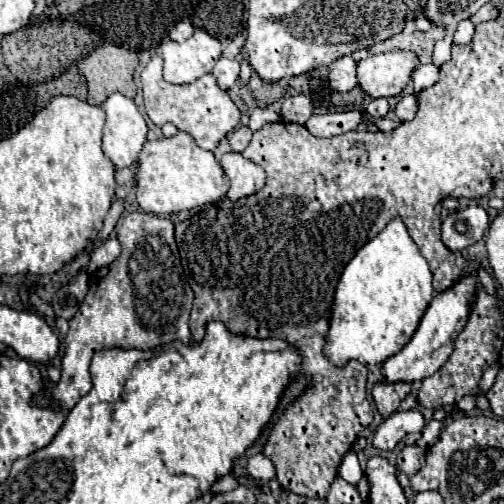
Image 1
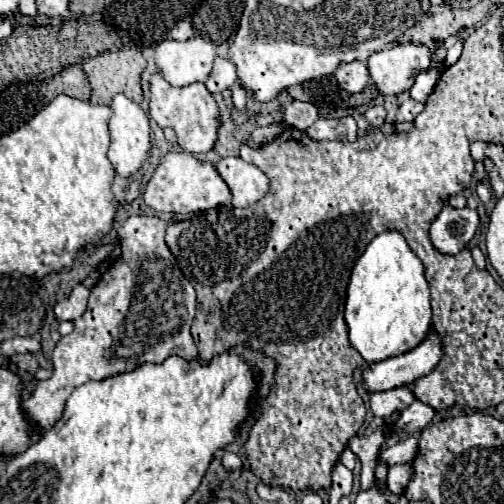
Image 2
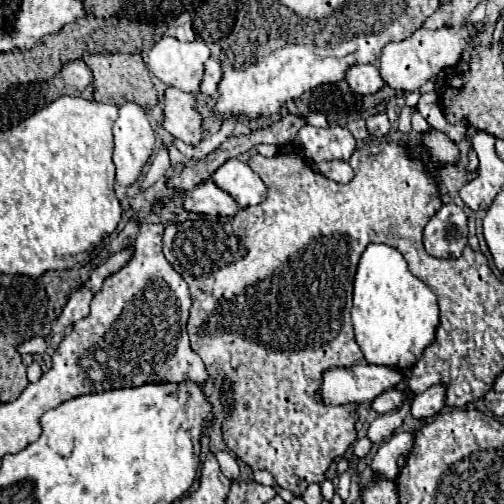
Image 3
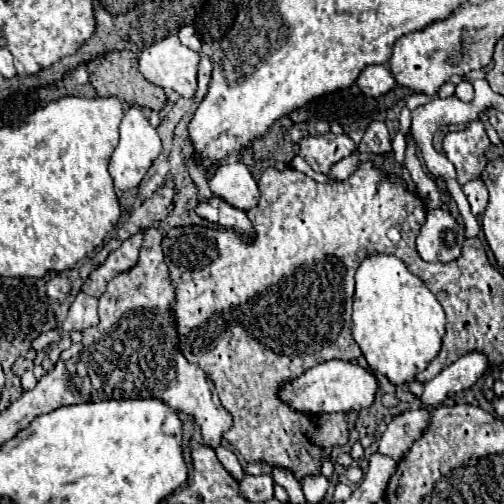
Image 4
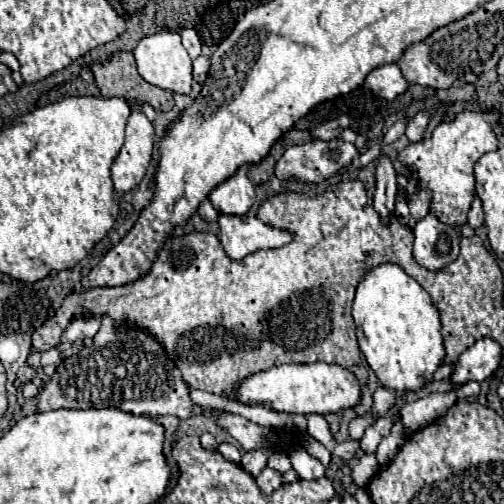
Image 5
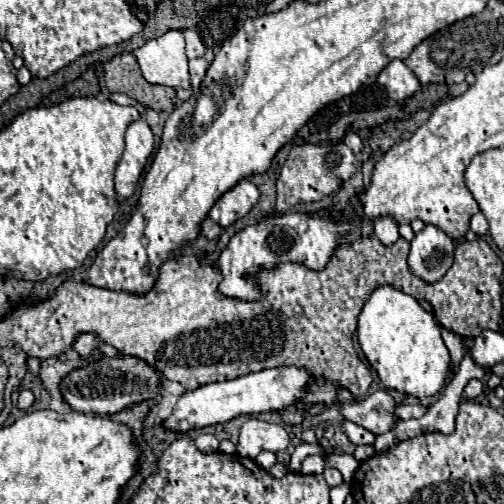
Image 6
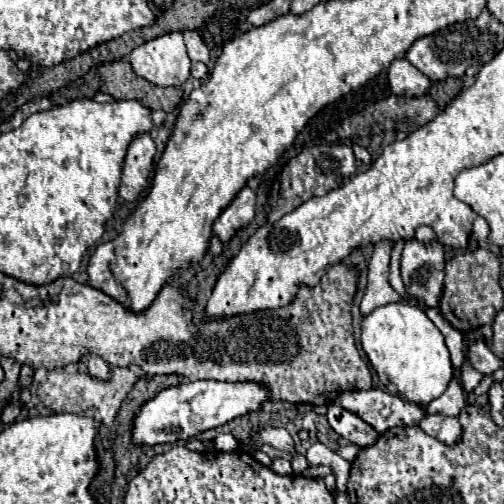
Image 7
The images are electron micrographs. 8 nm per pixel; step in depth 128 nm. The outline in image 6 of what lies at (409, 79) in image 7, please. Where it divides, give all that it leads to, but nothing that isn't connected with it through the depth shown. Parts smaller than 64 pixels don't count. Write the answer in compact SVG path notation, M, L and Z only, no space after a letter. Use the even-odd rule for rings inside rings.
M392 60L380 74L378 74L378 84L386 88L388 96L394 102L402 102L406 98L410 98L418 88L420 82L416 80L416 76L406 68L406 64L402 60Z

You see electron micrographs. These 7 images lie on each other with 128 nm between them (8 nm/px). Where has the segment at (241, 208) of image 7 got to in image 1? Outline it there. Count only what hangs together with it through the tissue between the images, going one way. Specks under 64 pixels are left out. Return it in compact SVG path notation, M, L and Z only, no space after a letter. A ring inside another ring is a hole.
M228 152L220 158L220 166L224 168L226 176L230 178L230 190L228 198L238 200L250 194L256 194L264 188L266 172L254 164L252 160L246 160L238 152Z

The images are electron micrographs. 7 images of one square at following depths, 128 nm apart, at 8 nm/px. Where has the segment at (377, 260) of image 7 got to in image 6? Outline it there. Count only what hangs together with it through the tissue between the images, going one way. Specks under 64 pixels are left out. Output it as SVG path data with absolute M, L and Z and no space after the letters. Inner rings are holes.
M378 216L374 220L374 234L380 238L382 244L392 244L400 238L398 234L398 224L392 216Z

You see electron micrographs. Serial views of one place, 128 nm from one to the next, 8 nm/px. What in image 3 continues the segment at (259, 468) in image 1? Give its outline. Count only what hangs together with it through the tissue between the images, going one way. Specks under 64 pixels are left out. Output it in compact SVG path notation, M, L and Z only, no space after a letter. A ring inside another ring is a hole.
M222 450L222 452L218 452L218 454L216 454L216 458L218 458L220 470L222 470L222 474L224 474L226 478L229 480L236 480L239 477L239 465L233 454L230 454L226 450Z

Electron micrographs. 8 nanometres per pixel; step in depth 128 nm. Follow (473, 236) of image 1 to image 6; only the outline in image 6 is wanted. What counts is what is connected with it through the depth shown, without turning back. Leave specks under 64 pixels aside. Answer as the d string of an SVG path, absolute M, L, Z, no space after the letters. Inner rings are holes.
M426 224L410 244L408 266L426 282L440 280L454 262L454 240L432 224Z

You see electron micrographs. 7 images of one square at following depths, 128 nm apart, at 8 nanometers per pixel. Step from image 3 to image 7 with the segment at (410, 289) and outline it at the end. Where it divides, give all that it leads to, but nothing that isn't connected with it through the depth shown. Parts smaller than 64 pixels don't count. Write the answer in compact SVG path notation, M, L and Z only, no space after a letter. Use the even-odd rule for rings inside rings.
M394 302L378 306L362 318L362 348L390 394L426 404L438 398L452 378L452 362L442 332L418 306Z

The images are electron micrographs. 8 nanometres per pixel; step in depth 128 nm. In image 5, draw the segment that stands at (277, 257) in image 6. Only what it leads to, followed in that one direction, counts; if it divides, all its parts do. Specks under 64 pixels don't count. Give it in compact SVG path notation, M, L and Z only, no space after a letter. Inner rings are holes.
M220 214L216 222L220 224L220 242L232 260L242 260L260 248L280 248L290 240L288 232L270 228L254 216Z

